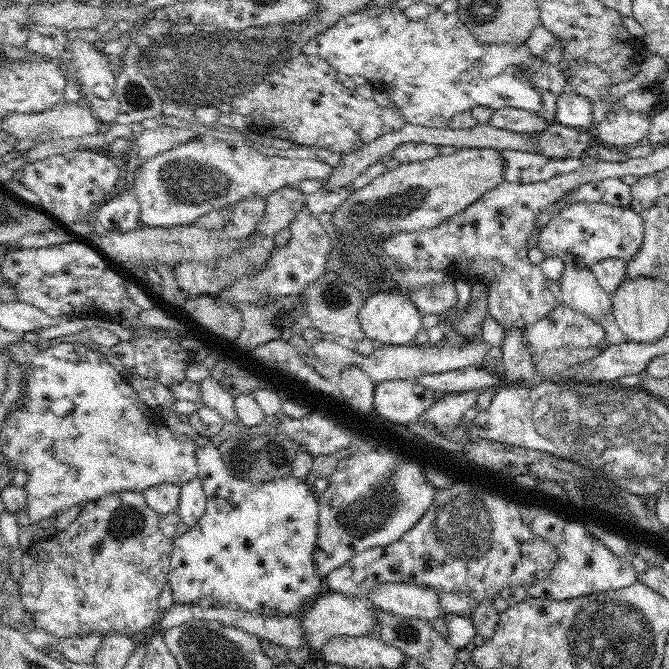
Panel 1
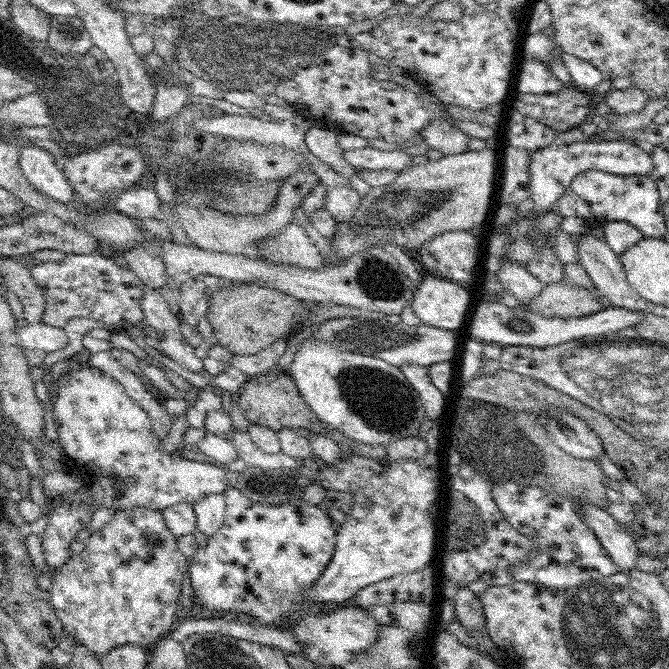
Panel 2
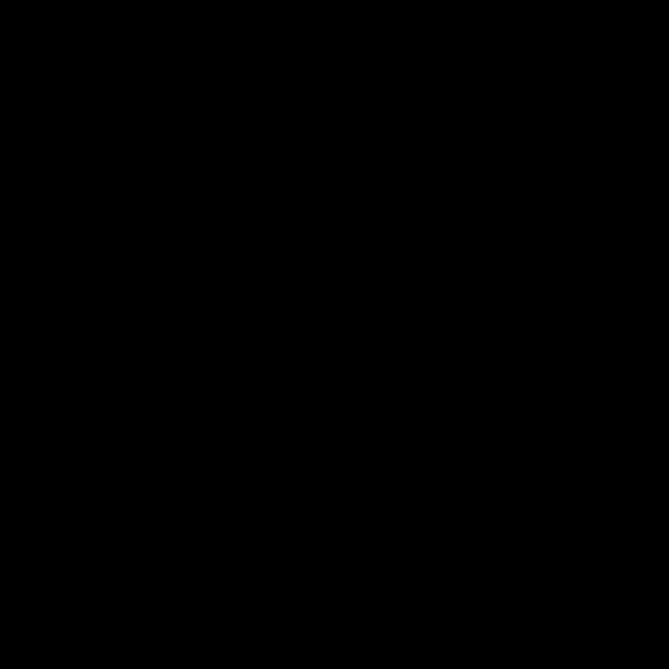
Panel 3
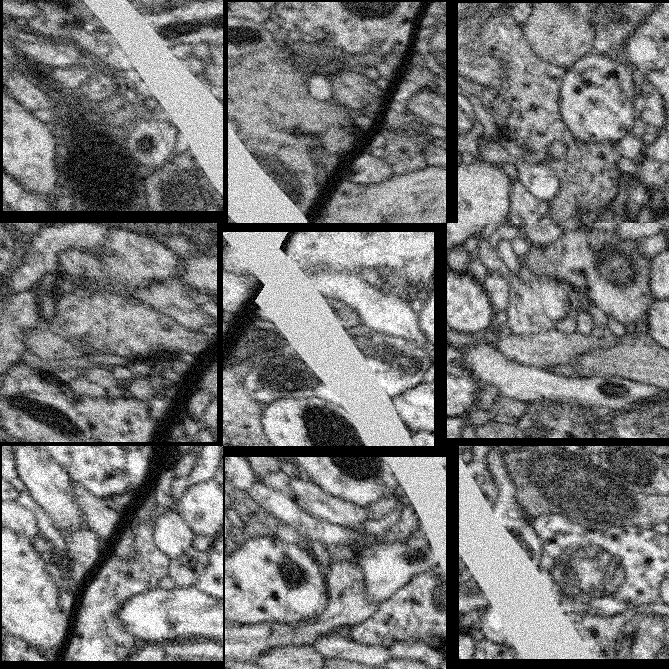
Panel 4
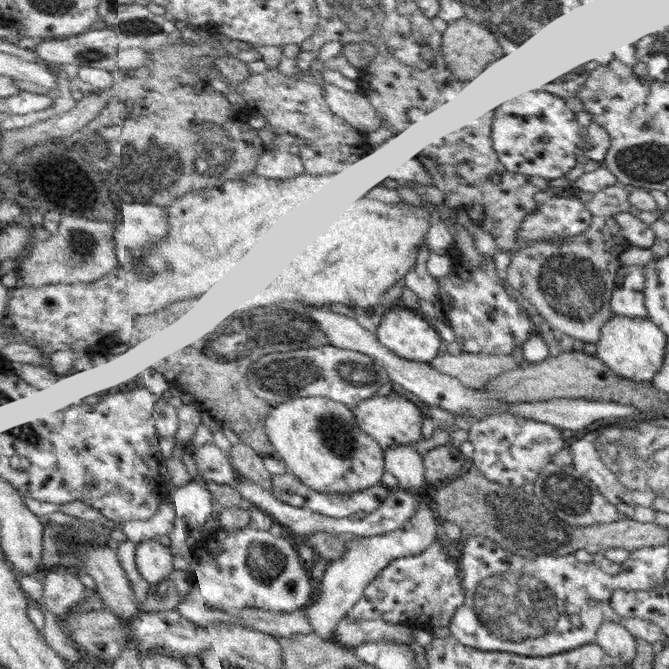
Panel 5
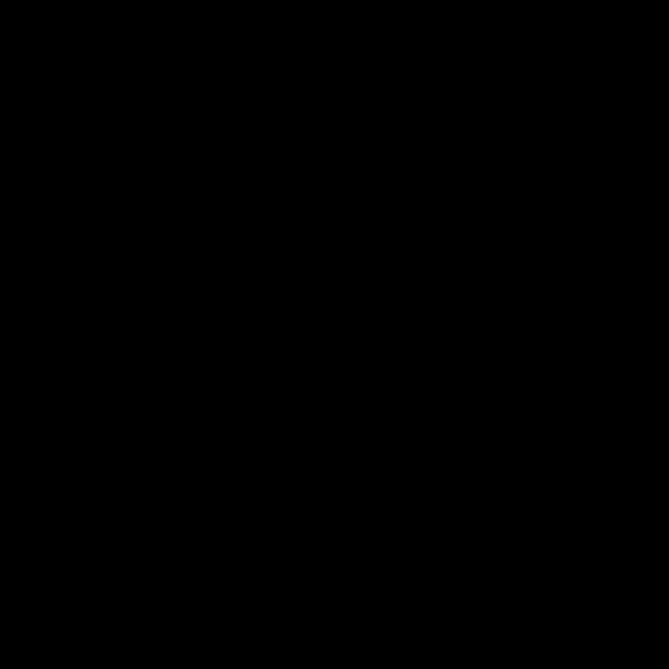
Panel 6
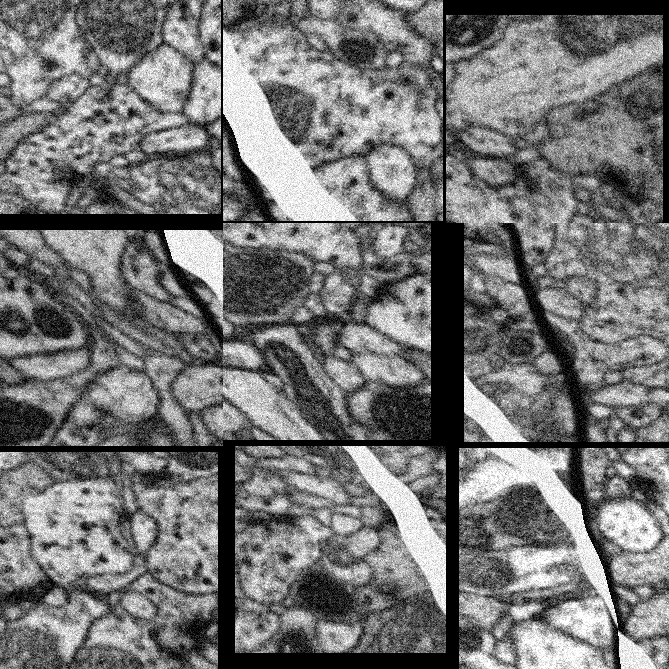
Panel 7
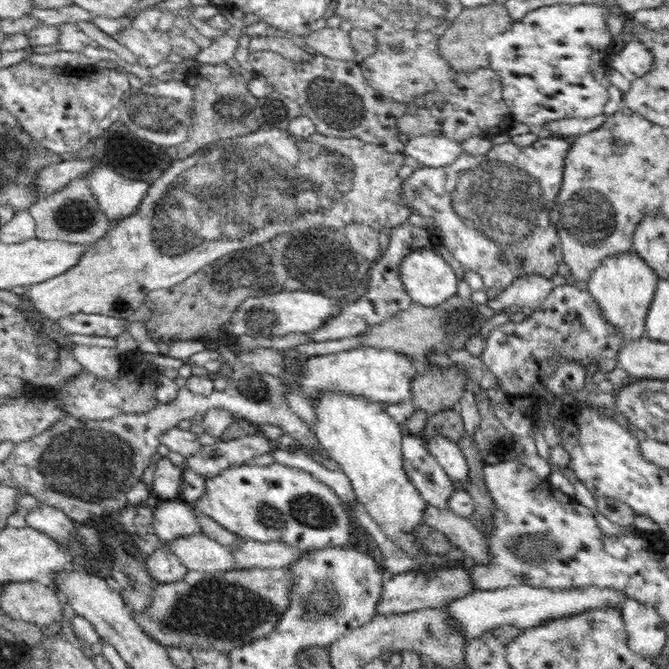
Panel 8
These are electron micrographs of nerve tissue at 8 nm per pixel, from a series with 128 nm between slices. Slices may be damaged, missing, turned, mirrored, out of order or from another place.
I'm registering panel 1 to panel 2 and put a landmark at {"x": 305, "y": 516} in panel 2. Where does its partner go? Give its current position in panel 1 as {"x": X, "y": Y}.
{"x": 284, "y": 486}

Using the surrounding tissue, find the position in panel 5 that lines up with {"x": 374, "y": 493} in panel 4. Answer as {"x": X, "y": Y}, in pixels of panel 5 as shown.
{"x": 362, "y": 477}

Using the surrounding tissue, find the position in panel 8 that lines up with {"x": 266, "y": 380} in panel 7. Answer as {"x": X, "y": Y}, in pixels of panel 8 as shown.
{"x": 97, "y": 575}

